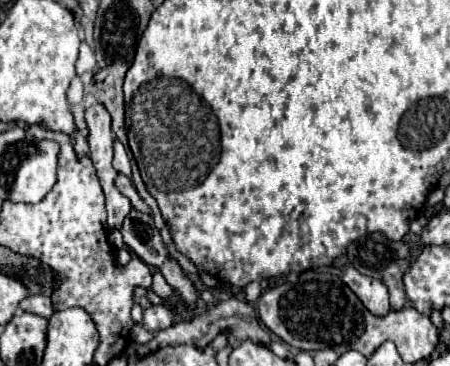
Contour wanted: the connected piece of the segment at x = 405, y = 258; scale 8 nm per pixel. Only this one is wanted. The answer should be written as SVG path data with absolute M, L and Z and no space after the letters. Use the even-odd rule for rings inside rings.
M373 233L373 235L365 235L361 239L357 239L355 243L349 245L347 257L351 261L351 265L361 271L363 275L381 279L391 295L391 309L393 311L401 311L407 305L407 295L405 295L405 285L403 285L403 275L411 265L411 247L403 241L389 241L385 235L381 233Z

